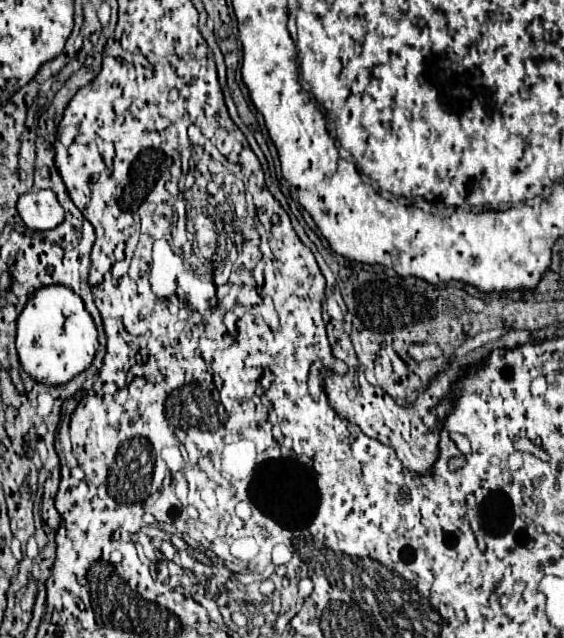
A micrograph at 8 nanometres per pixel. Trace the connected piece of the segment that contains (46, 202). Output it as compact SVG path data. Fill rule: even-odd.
M49 189L27 191L17 201L17 211L29 229L49 231L63 221L63 207Z

